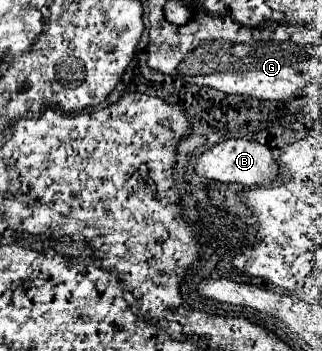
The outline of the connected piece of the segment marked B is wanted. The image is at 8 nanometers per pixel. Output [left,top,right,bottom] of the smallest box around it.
[195,139,281,187]

